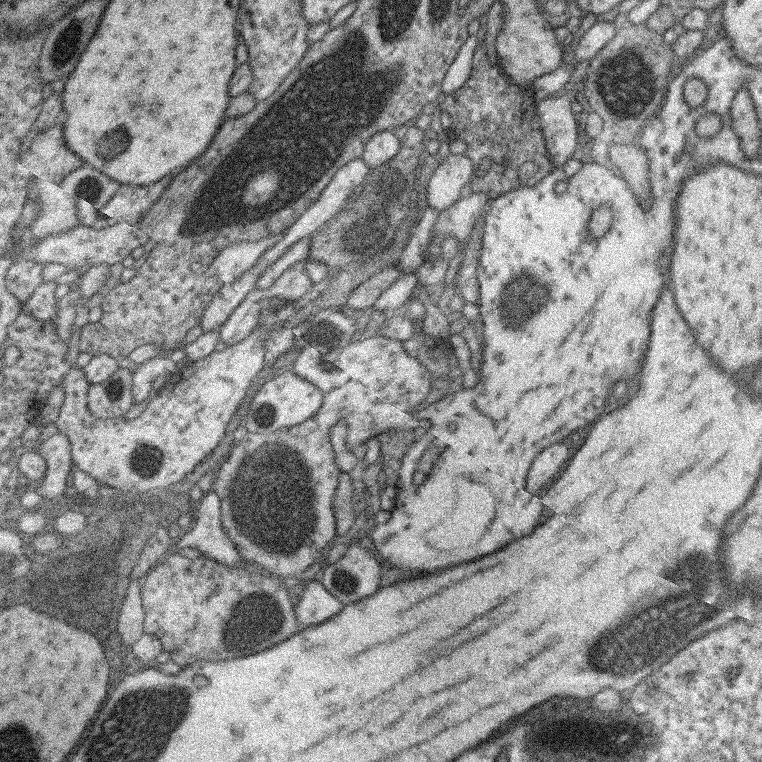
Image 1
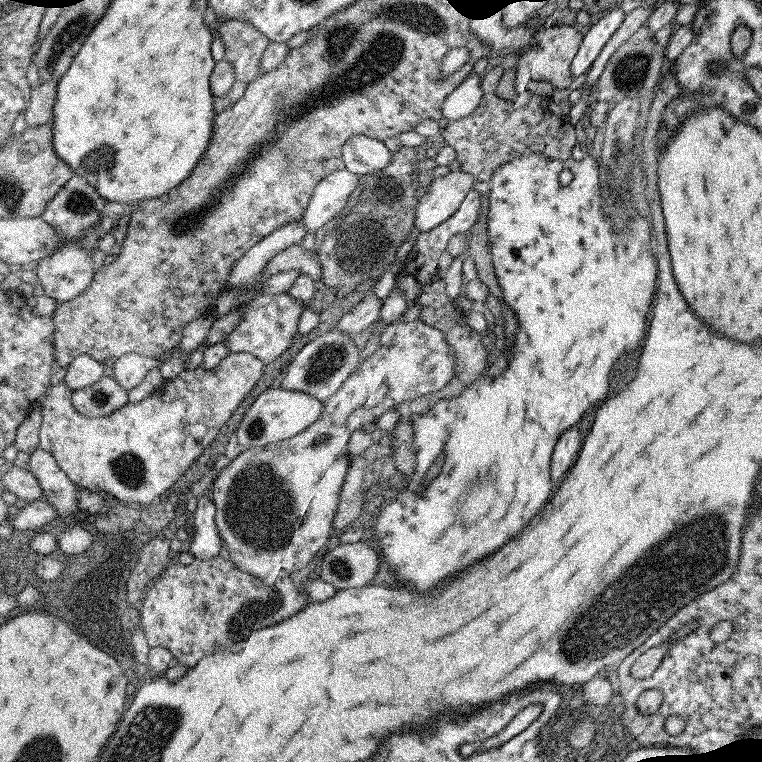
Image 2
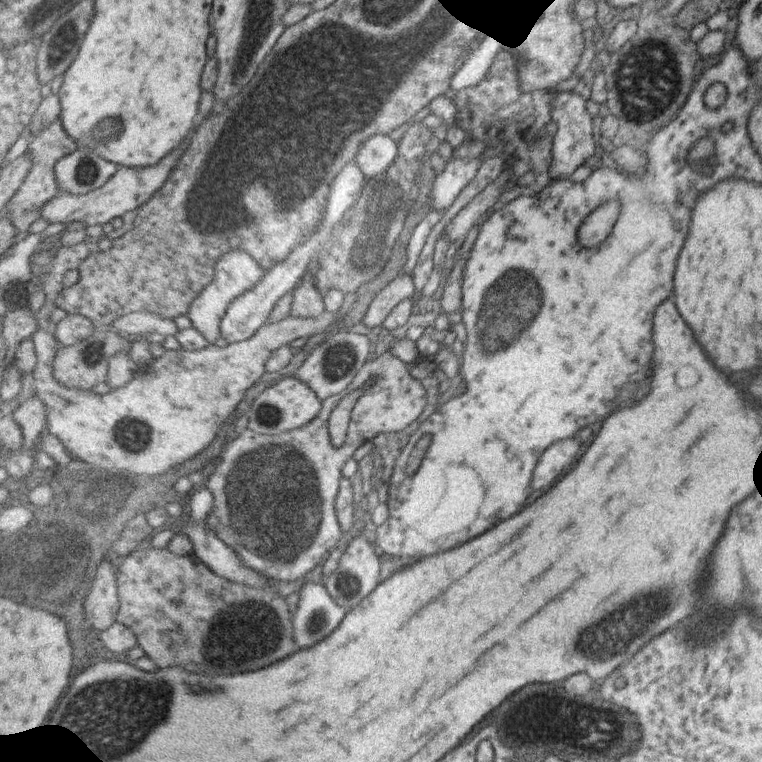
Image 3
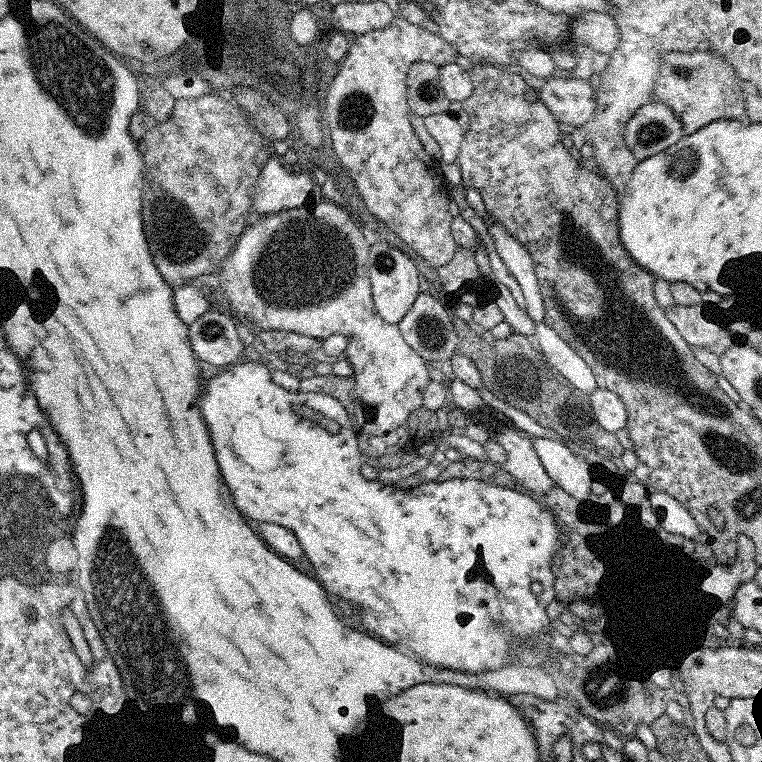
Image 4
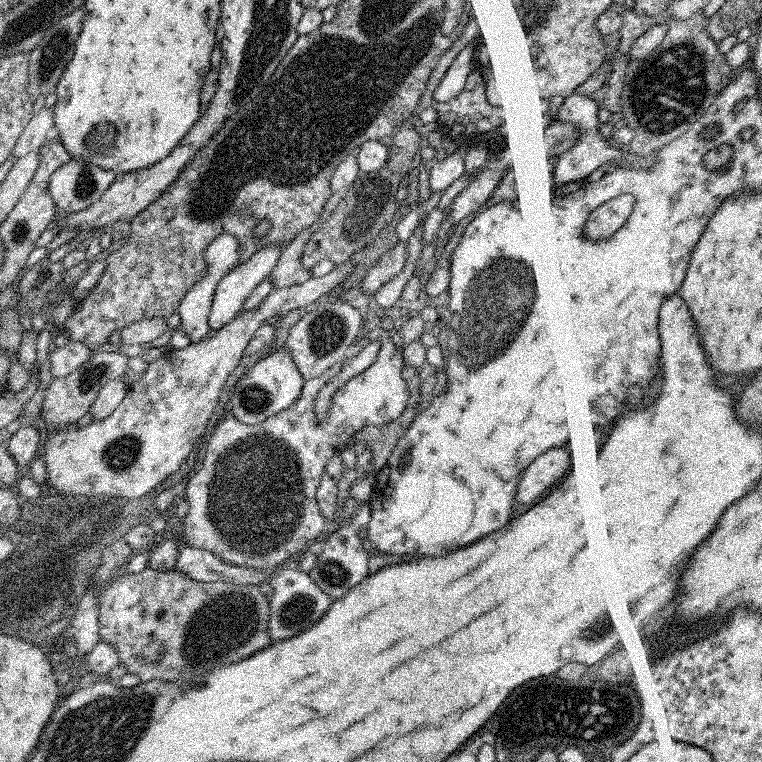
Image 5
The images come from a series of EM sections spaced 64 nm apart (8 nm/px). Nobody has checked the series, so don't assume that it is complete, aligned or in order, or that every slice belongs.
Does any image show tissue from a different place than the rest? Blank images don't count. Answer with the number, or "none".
none

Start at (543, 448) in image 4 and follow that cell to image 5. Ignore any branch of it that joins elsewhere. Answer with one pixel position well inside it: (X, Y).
(442, 176)

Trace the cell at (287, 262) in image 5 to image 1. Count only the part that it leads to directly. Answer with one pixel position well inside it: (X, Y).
(294, 285)

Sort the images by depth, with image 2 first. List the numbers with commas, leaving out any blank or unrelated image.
2, 4, 1, 3, 5

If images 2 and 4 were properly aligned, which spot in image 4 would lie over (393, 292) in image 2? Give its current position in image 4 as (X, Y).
(471, 394)

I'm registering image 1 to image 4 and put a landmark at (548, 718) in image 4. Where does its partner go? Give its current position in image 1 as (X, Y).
(671, 146)

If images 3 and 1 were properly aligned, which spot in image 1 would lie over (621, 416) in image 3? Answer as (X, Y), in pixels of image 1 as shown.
(611, 421)

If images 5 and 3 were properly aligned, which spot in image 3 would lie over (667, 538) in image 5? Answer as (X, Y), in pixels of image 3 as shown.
(664, 543)

